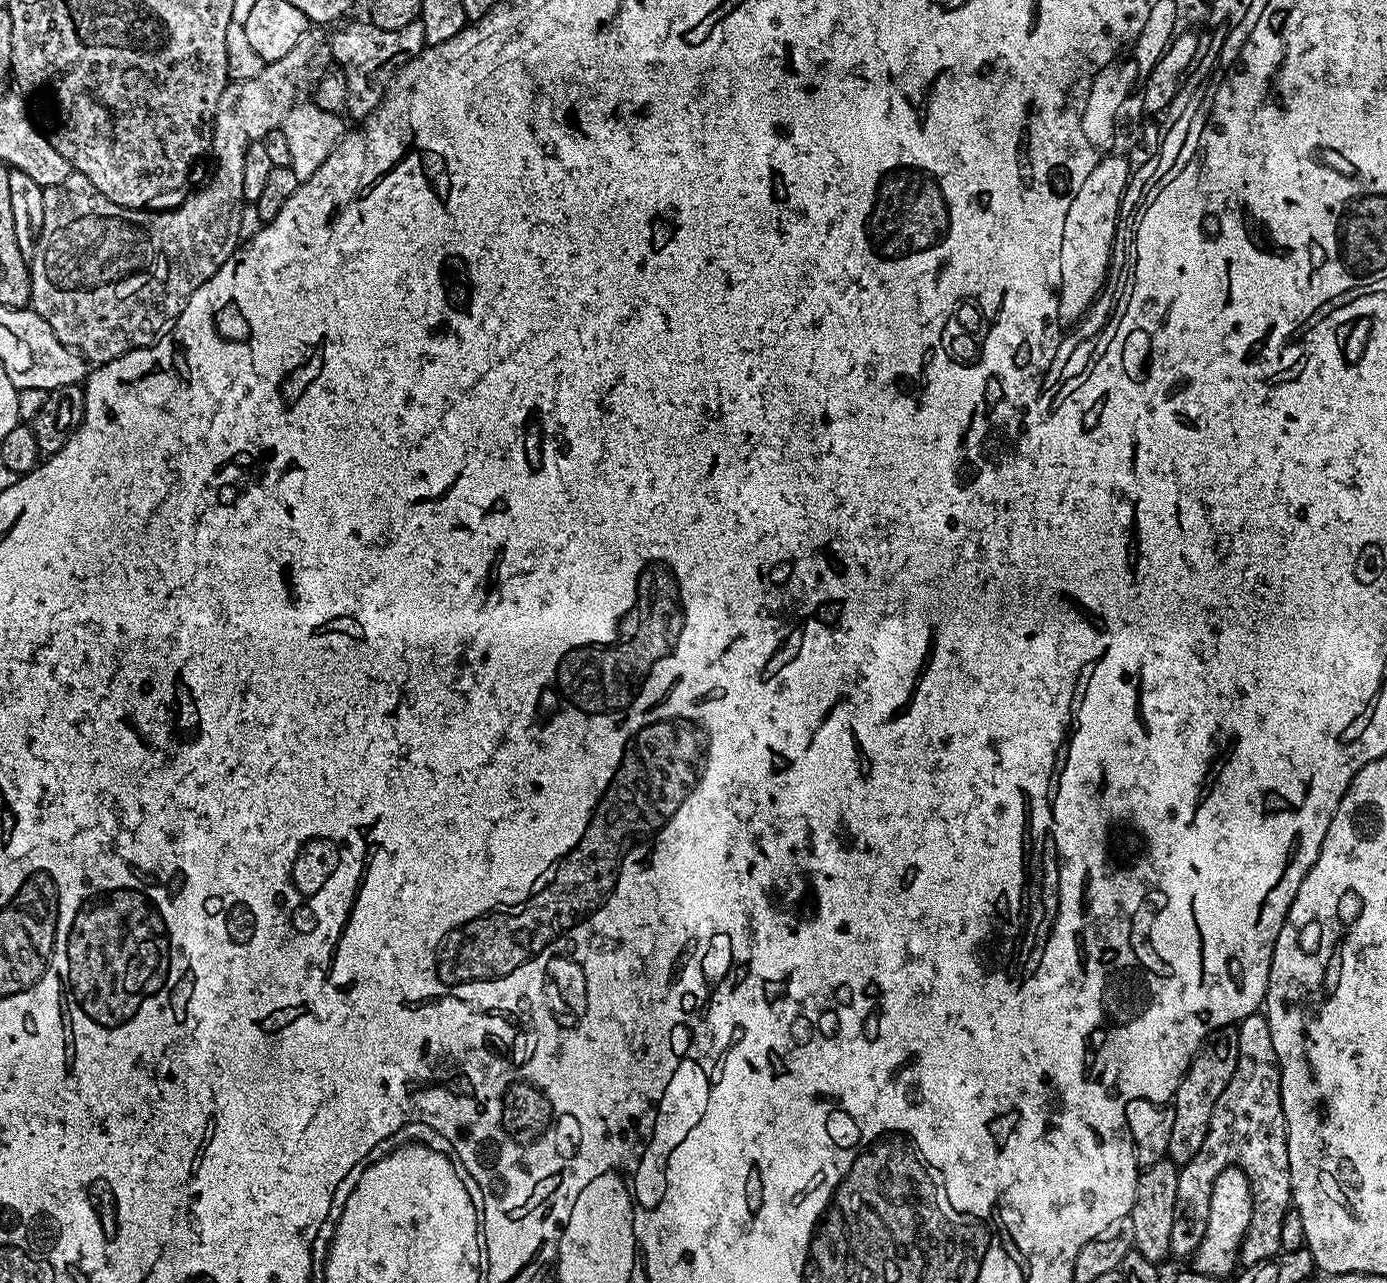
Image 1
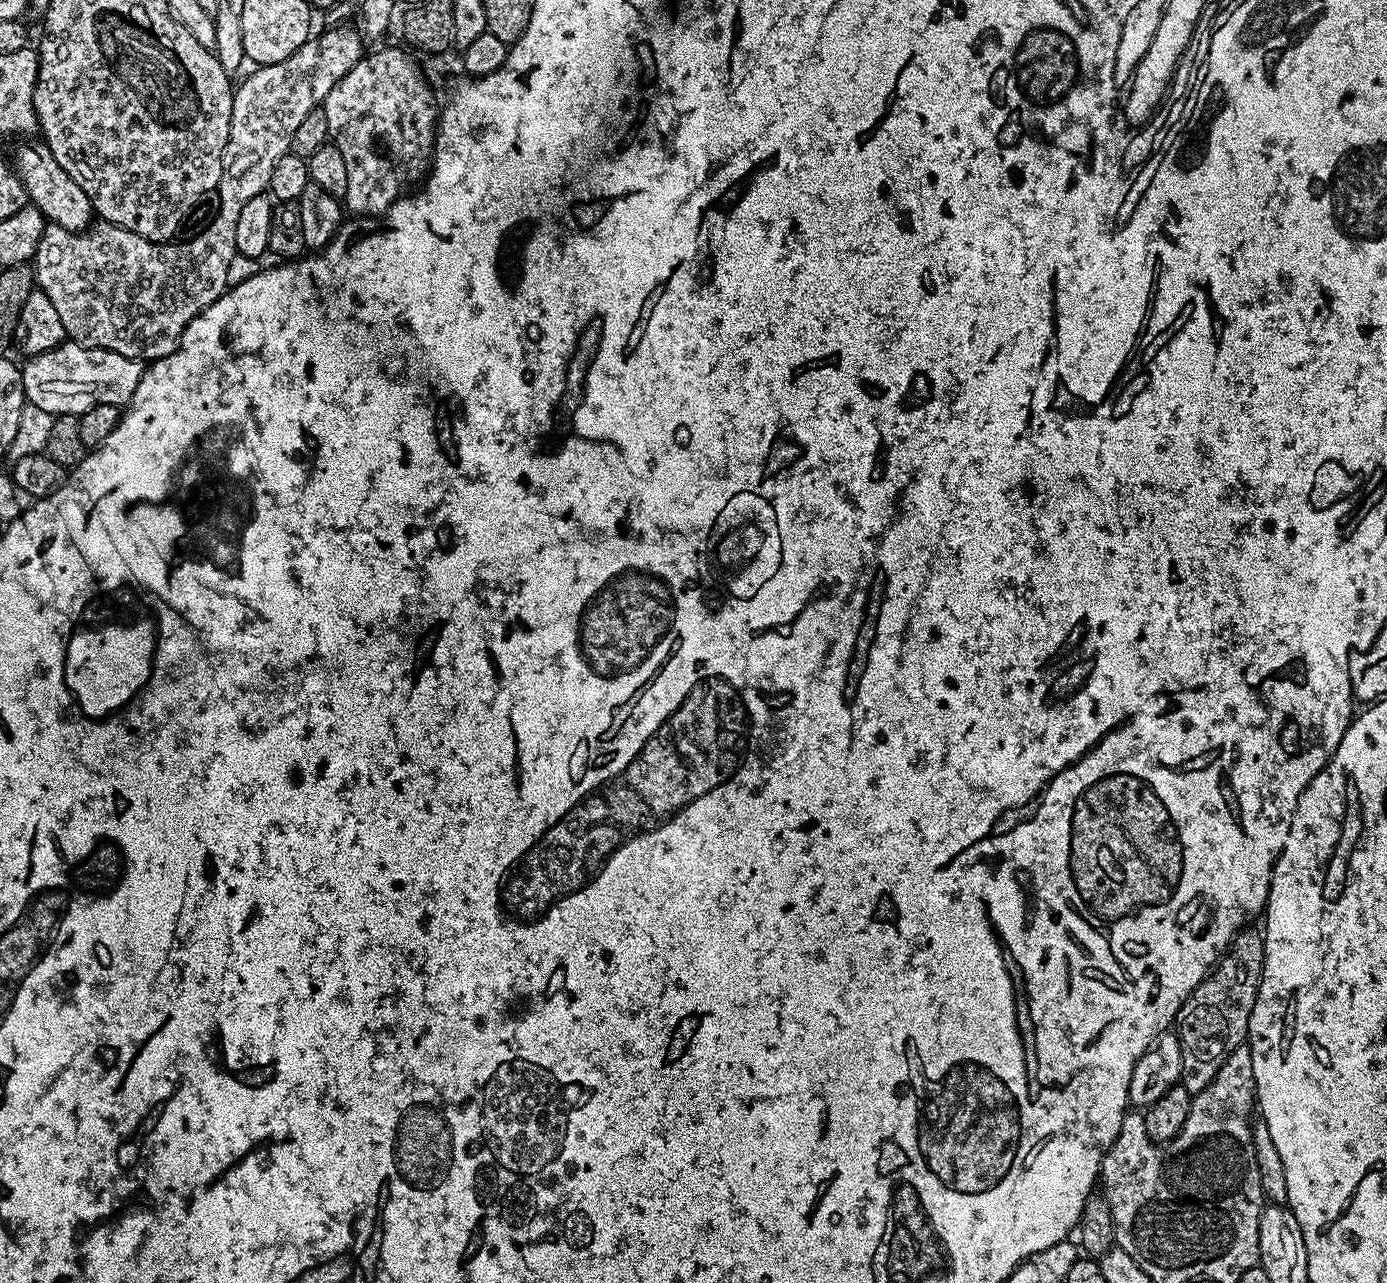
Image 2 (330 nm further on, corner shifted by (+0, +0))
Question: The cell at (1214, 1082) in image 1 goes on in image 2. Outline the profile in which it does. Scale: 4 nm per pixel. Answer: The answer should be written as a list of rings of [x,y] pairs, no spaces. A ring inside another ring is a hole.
[[[1252,926],[1245,927],[1232,939],[1228,951],[1216,961],[1216,967],[1184,1001],[1178,1017],[1178,1035],[1182,1050],[1180,1084],[1186,1091],[1195,1094],[1206,1090],[1206,1086],[1214,1082],[1214,1074],[1218,1074],[1228,1054],[1245,1043],[1263,972],[1263,935],[1257,929],[1255,932]]]

